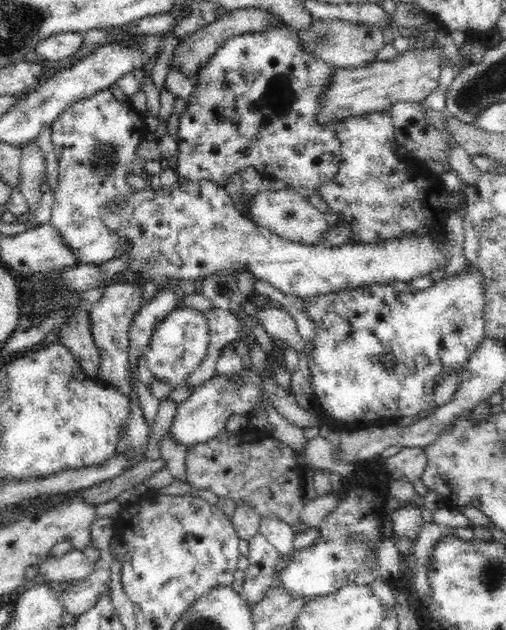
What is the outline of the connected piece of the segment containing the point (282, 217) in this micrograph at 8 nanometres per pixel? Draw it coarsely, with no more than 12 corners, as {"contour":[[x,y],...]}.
{"contour":[[292,189],[253,196],[251,219],[284,240],[317,245],[332,224]]}

